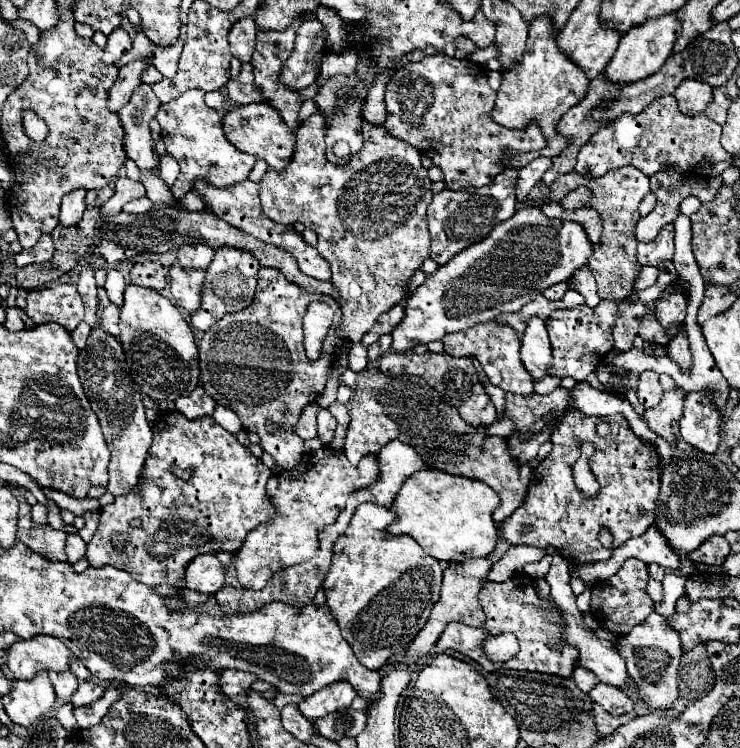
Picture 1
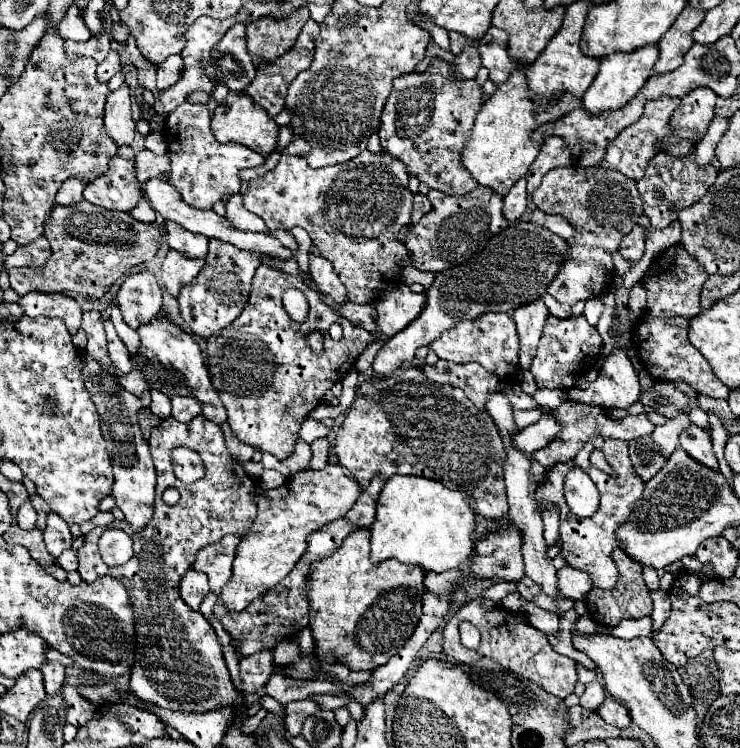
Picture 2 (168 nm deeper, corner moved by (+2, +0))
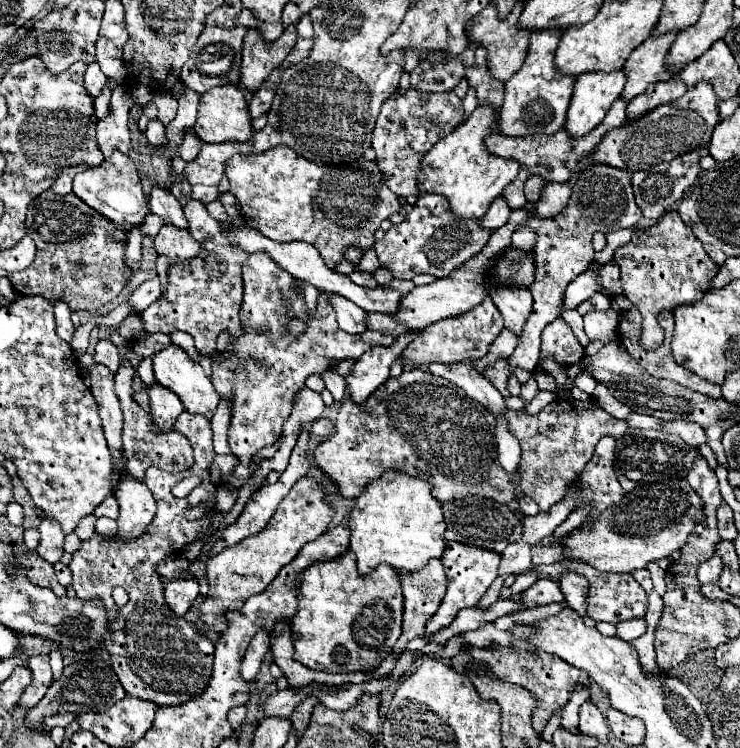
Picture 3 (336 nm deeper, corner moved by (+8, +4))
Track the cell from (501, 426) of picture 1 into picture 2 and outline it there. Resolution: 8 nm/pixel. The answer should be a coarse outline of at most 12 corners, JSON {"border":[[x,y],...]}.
{"border":[[517,411],[515,425],[519,429],[535,423],[541,415],[537,411]]}

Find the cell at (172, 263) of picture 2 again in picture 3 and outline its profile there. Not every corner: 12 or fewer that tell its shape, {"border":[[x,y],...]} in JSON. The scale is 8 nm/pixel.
{"border":[[163,225],[155,237],[159,255],[169,263],[197,255],[199,243],[189,231]]}

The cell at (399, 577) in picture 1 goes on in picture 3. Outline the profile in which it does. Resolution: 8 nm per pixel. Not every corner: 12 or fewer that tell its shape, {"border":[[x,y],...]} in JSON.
{"border":[[353,553],[313,563],[293,659],[373,671],[401,635],[397,571]]}

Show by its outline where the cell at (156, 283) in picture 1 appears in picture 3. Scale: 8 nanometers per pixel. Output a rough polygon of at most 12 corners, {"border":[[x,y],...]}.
{"border":[[149,279],[133,291],[129,305],[145,311],[161,297],[159,279]]}

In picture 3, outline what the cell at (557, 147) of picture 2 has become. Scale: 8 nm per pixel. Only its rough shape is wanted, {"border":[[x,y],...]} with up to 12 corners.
{"border":[[521,169],[517,179],[505,187],[503,199],[509,209],[527,203],[523,195],[529,173]]}

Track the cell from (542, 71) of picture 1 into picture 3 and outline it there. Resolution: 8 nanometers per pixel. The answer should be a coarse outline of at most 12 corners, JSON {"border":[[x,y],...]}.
{"border":[[477,107],[421,159],[417,189],[461,219],[483,219],[519,173],[483,139],[499,131]]}

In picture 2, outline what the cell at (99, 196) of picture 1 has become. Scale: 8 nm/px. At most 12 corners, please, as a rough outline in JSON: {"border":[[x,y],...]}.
{"border":[[119,147],[107,173],[87,183],[83,199],[131,211],[143,195],[135,153]]}

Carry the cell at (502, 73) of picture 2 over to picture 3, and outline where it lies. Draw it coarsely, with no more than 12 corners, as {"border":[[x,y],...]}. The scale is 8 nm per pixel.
{"border":[[475,49],[475,63],[465,73],[479,105],[499,109],[503,83],[485,65],[485,49]]}

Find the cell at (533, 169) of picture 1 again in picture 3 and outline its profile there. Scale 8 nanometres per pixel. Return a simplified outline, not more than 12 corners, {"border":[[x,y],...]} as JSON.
{"border":[[497,197],[485,219],[483,229],[495,231],[507,223],[511,209]]}

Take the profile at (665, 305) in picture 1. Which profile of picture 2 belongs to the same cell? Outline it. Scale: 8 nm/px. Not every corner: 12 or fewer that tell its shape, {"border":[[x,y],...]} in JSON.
{"border":[[671,245],[643,283],[647,311],[691,319],[701,313],[705,269]]}

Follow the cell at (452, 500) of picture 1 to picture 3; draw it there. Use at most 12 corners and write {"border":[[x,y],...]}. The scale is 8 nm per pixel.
{"border":[[387,471],[355,499],[349,551],[417,571],[445,551],[423,479]]}

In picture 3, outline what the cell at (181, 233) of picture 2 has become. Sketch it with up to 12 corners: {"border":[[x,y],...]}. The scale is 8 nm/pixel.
{"border":[[153,181],[147,201],[153,213],[179,229],[189,227],[179,201]]}

